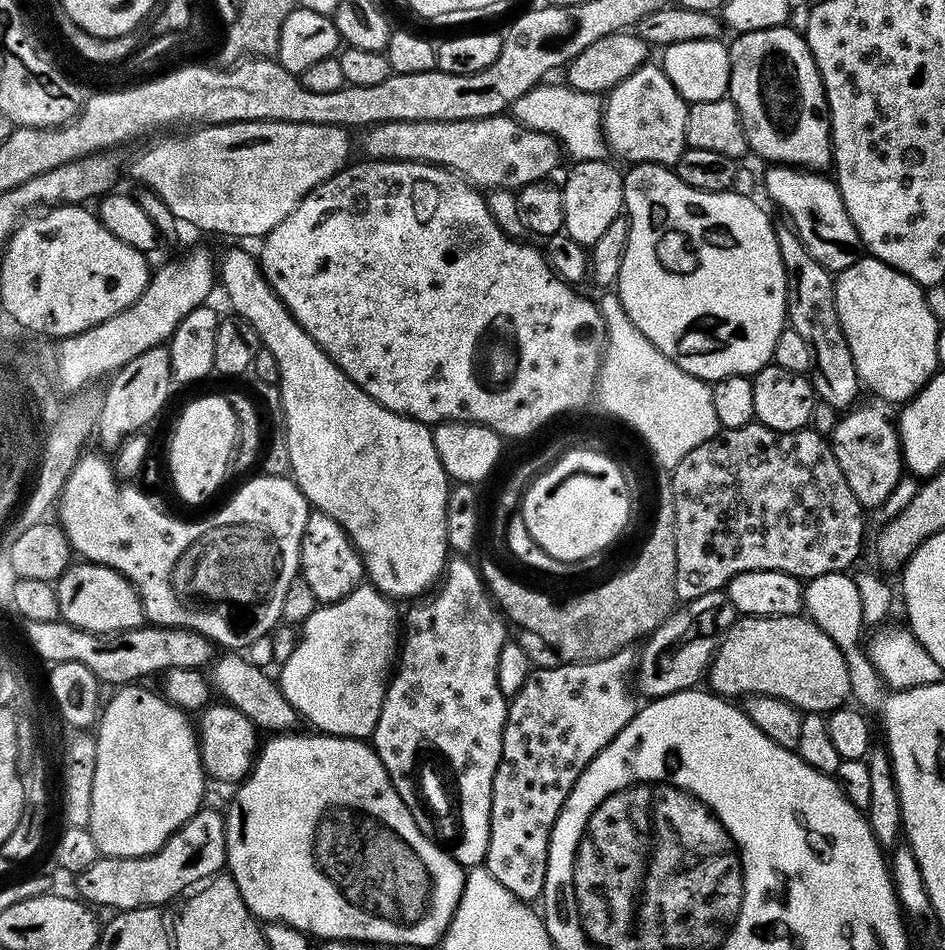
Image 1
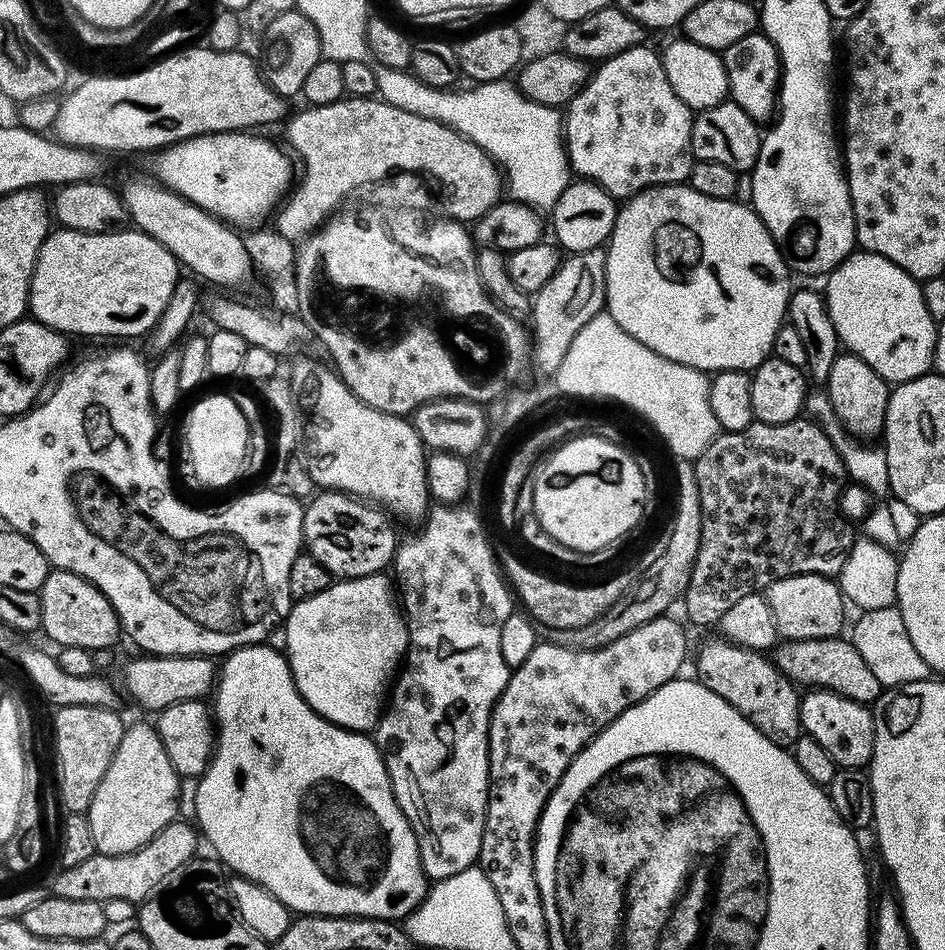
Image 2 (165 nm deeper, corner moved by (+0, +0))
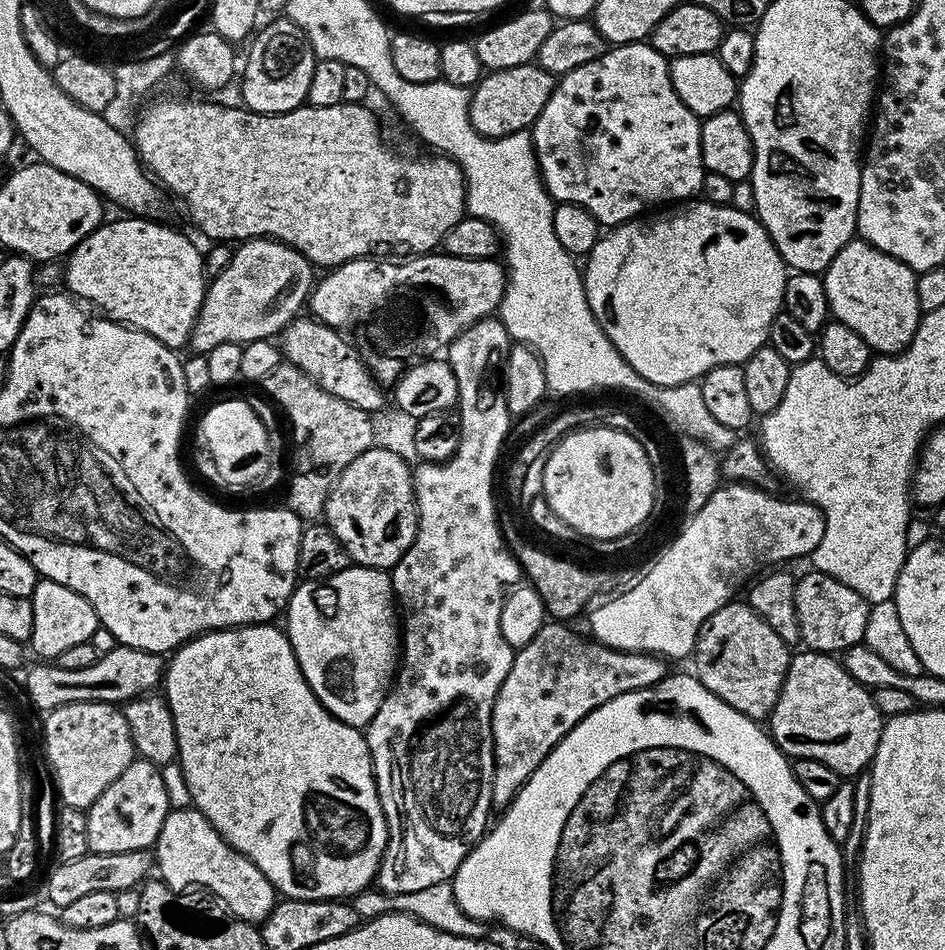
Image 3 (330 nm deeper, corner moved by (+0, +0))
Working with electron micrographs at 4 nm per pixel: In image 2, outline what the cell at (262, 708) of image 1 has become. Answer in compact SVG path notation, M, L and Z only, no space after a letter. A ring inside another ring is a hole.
M151 654L137 655L137 660L132 660L124 668L124 688L128 696L136 704L149 708L152 714L166 706L174 706L174 702L186 702L187 700L204 700L213 691L218 679L218 668L207 656L153 656Z

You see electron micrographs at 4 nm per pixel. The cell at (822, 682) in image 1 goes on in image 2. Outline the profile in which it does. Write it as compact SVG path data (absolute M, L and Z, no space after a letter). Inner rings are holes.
M848 638L830 640L784 640L777 643L774 649L774 662L782 674L792 679L793 684L805 689L830 688L833 692L849 696L865 706L875 705L881 694L878 678L866 666L862 654Z

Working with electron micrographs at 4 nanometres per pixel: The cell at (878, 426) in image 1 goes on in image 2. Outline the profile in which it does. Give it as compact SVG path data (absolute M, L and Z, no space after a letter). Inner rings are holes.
M847 350L841 351L839 356L834 358L826 385L826 395L832 403L833 416L849 436L854 436L861 442L872 442L875 441L875 436L877 439L883 433L889 393L888 381L882 378L882 374L878 374L878 370L866 366L862 358Z

